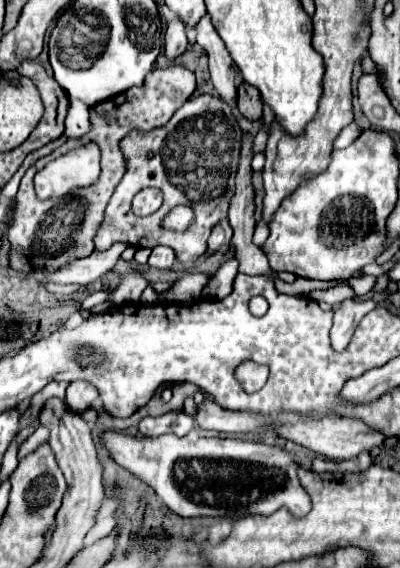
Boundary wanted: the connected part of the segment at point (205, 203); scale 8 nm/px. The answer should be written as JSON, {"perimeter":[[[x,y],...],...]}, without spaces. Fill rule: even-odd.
{"perimeter":[[[200,95],[188,99],[166,125],[152,131],[130,129],[130,133],[142,133],[142,149],[134,151],[128,135],[120,141],[120,151],[126,159],[126,173],[110,199],[98,237],[94,237],[96,249],[104,251],[118,241],[132,247],[168,245],[176,251],[176,259],[180,263],[192,263],[206,253],[206,241],[212,225],[228,215],[230,197],[234,195],[234,177],[240,161],[242,141],[242,127],[238,125],[236,113],[222,99]],[[148,153],[152,153],[152,157],[148,157]],[[144,187],[158,187],[164,193],[164,203],[156,213],[136,217],[130,203],[132,197]],[[178,205],[194,209],[194,221],[184,231],[164,229],[162,221],[166,213]]]}

